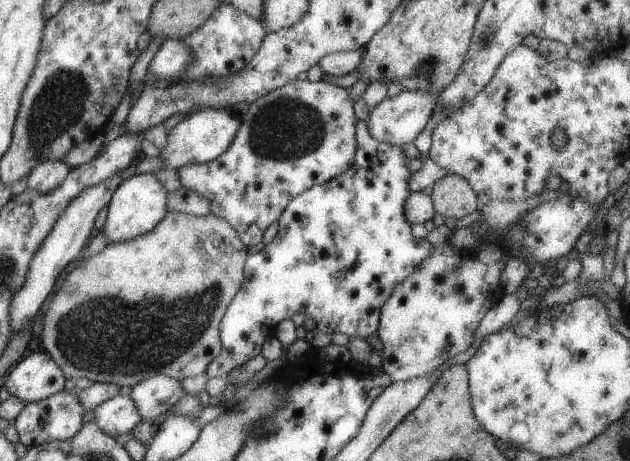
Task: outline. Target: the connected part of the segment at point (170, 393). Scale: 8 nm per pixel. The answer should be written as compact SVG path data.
M155 375L133 385L131 394L129 394L128 397L134 402L135 408L141 419L159 421L170 412L175 402L184 394L185 392L182 389L181 383L177 379Z

